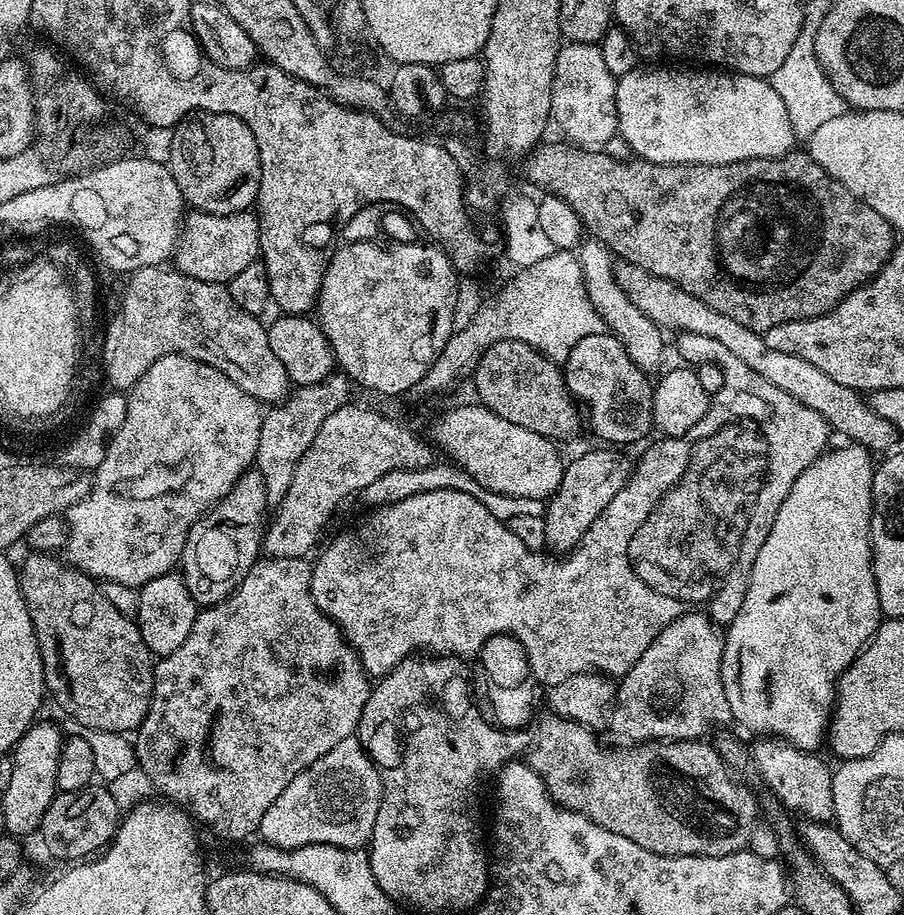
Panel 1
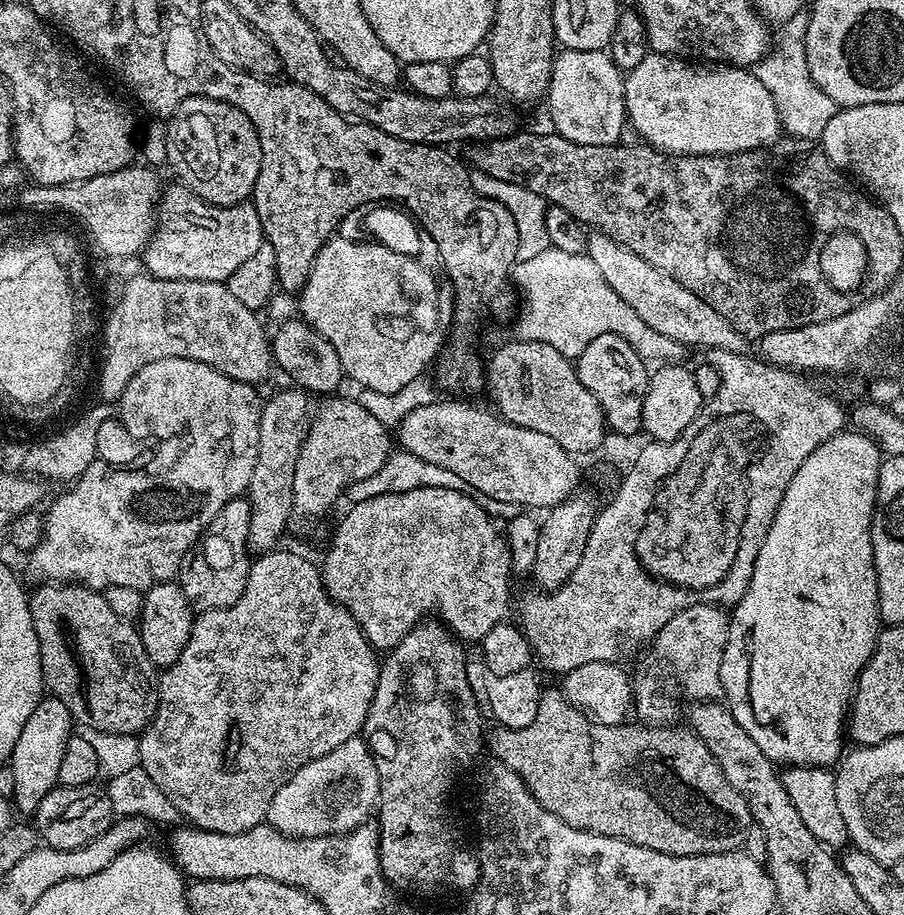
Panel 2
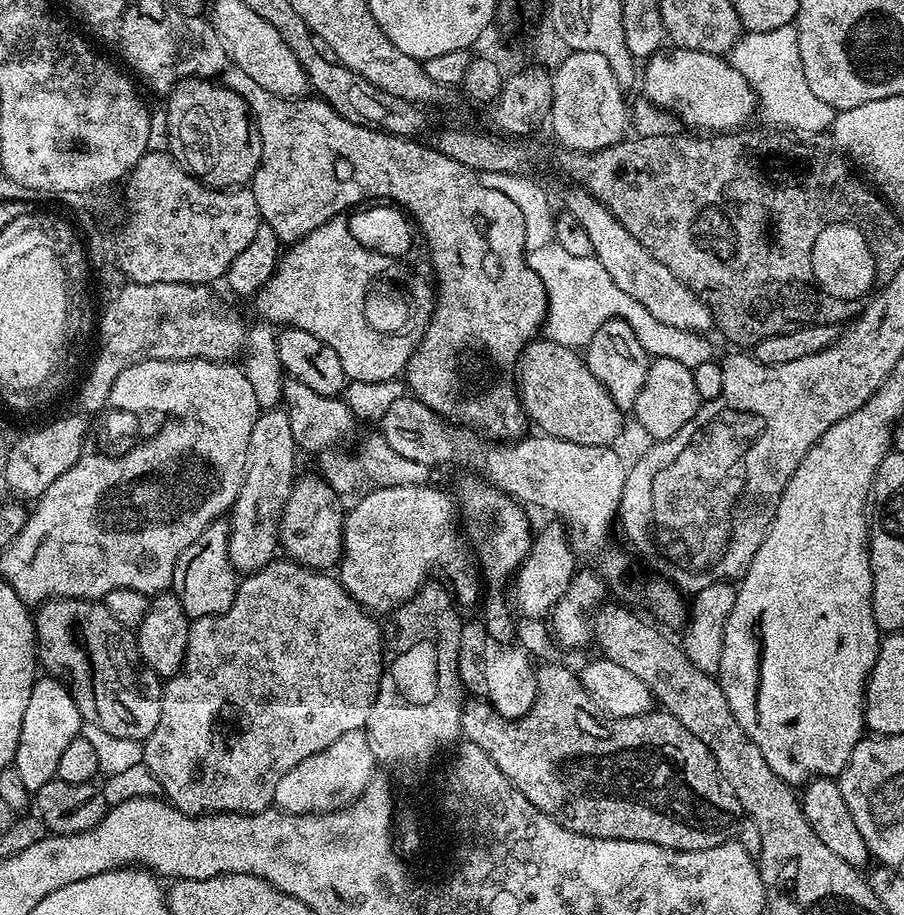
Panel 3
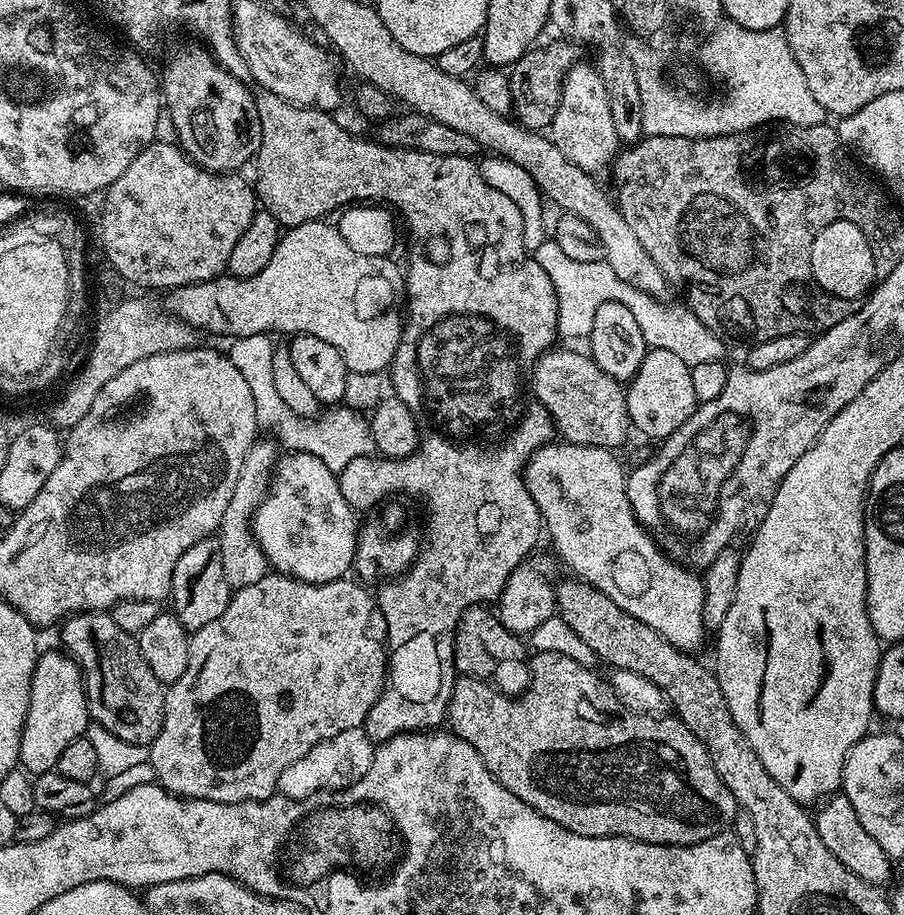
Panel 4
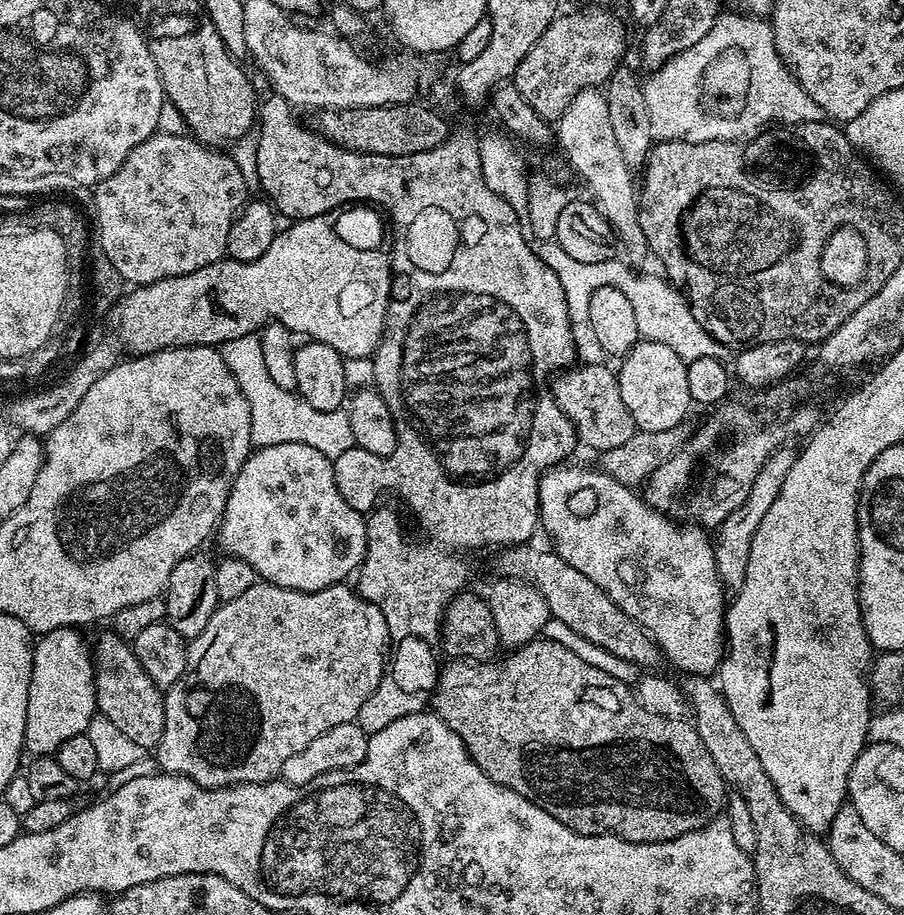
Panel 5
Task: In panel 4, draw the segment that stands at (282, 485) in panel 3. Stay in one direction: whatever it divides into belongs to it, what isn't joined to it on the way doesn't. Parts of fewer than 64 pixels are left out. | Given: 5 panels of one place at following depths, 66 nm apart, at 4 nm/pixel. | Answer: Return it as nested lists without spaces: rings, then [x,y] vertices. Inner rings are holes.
[[[260,438],[250,446],[246,462],[242,462],[242,474],[238,474],[238,482],[234,486],[230,506],[226,506],[226,514],[222,514],[218,529],[222,550],[222,574],[226,576],[226,582],[233,590],[246,590],[254,586],[254,582],[262,582],[262,578],[270,572],[269,562],[252,534],[252,518],[256,515],[257,505],[264,501],[264,495],[268,492],[270,477],[278,459],[277,445],[271,439],[268,440]]]

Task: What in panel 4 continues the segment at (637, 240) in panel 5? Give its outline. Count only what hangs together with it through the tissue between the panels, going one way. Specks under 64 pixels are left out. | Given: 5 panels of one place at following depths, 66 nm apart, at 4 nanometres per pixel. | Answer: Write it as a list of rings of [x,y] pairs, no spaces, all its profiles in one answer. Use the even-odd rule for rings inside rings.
[[[584,62],[576,67],[564,79],[560,91],[558,110],[550,125],[550,139],[574,166],[582,166],[582,170],[593,174],[607,169],[621,151],[622,142],[618,138],[618,130],[614,130],[614,117],[610,114],[610,98],[606,94],[606,86],[602,83],[599,71]]]

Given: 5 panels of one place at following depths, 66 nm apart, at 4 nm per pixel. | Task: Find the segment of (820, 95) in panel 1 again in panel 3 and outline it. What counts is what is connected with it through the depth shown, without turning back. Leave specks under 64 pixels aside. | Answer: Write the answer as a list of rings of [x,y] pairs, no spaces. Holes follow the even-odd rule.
[[[792,24],[779,26],[766,33],[745,31],[732,47],[730,62],[734,70],[747,78],[762,112],[764,108],[765,118],[772,123],[769,125],[801,134],[824,134],[831,129],[837,109],[826,106],[826,102],[822,102],[822,98],[810,90],[810,82],[806,82],[806,74],[802,70],[802,54],[798,54],[798,34]]]

